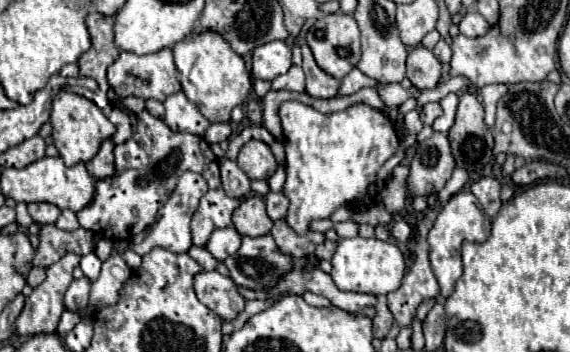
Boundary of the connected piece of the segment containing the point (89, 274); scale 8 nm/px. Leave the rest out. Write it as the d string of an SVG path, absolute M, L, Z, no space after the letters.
M87 254L81 258L81 270L89 282L95 282L95 278L99 278L101 260L95 254Z

